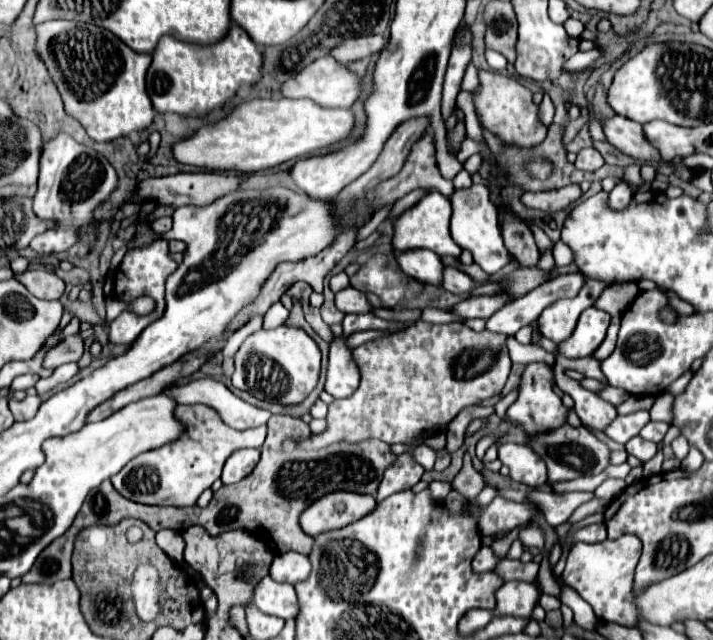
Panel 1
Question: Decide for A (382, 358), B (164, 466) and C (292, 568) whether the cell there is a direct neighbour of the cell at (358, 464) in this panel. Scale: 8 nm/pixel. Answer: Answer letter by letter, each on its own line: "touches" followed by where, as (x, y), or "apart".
A: touches (326, 446)
B: touches (146, 503)
C: touches (291, 550)

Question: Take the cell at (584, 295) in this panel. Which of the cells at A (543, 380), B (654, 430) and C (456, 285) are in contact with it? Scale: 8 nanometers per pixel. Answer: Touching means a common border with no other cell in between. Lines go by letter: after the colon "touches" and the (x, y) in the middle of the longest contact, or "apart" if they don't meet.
A: apart
B: apart
C: apart

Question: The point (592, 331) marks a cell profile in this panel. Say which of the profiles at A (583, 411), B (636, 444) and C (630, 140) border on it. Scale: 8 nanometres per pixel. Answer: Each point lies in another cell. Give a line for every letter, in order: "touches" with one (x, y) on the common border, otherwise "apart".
A: apart
B: apart
C: apart

